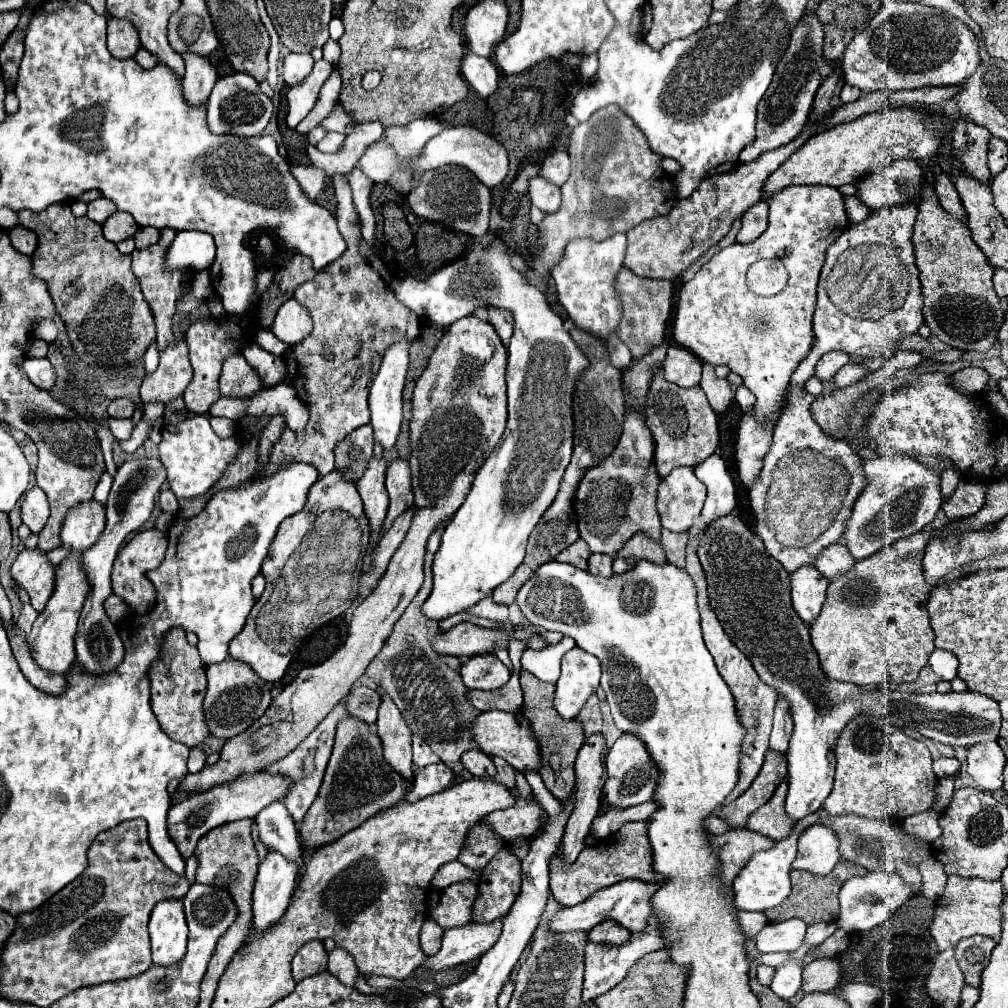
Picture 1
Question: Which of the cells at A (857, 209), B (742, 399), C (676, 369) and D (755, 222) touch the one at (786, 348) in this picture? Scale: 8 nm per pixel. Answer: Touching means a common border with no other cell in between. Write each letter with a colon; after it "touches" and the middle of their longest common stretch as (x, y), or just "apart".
A: touches (845, 211)
B: touches (752, 393)
C: touches (689, 350)
D: touches (764, 230)

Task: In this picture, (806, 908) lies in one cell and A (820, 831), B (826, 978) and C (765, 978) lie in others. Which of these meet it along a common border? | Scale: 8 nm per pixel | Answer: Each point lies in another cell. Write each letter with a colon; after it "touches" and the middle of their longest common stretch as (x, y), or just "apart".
A: touches (816, 874)
B: apart
C: apart

